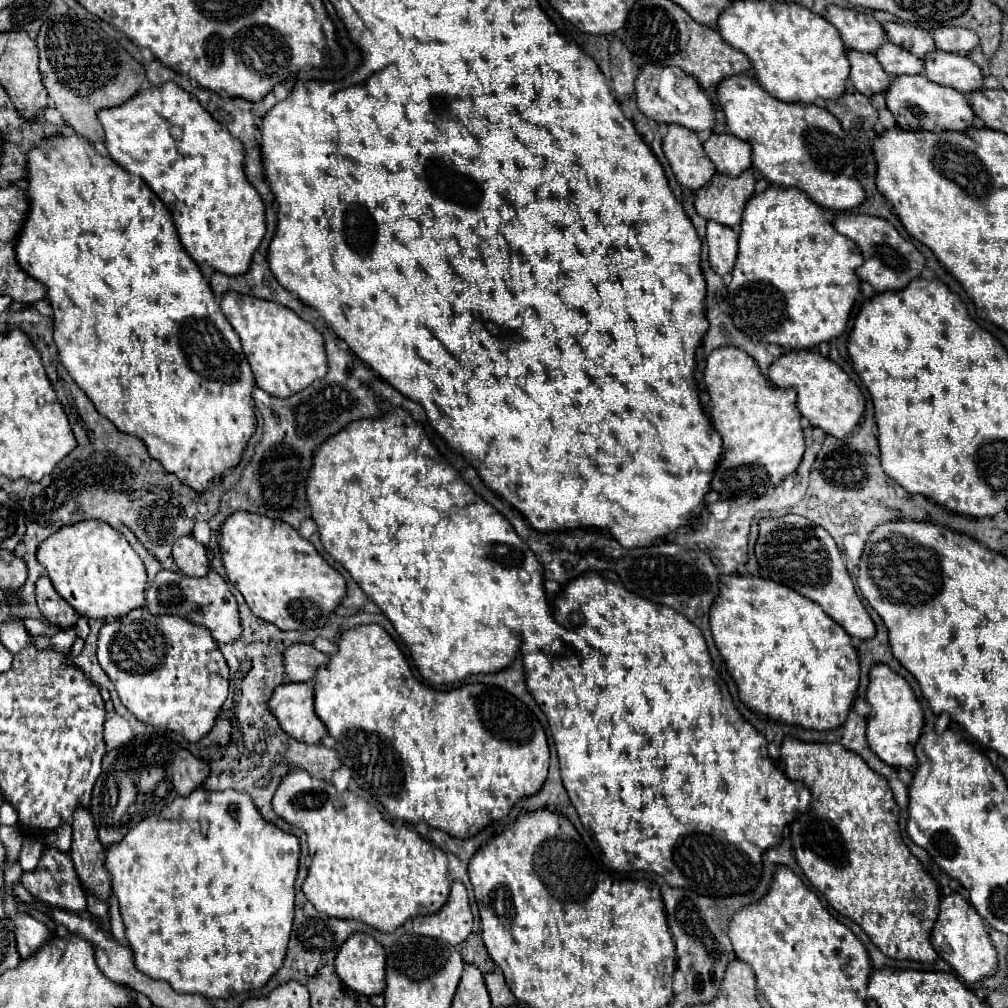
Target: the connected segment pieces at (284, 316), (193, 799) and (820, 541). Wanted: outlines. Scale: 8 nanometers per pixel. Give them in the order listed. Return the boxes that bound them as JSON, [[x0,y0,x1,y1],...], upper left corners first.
[[221,293,327,399],[107,789,299,999],[755,515,875,639]]

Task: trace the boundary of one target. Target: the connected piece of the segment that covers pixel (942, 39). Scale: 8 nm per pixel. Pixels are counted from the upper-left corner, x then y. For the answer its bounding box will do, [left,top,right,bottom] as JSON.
[933,27,979,55]

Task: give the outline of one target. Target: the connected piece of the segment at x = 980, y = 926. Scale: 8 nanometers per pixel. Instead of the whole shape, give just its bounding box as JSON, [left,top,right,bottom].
[931,893,997,983]

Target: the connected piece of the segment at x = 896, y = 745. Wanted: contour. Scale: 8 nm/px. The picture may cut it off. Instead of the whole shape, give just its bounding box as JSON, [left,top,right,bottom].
[867,665,923,771]

